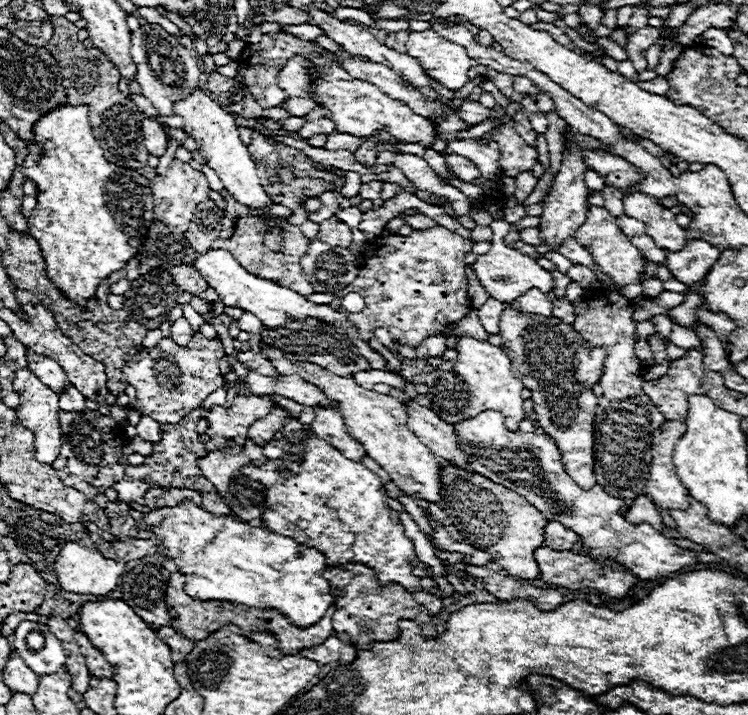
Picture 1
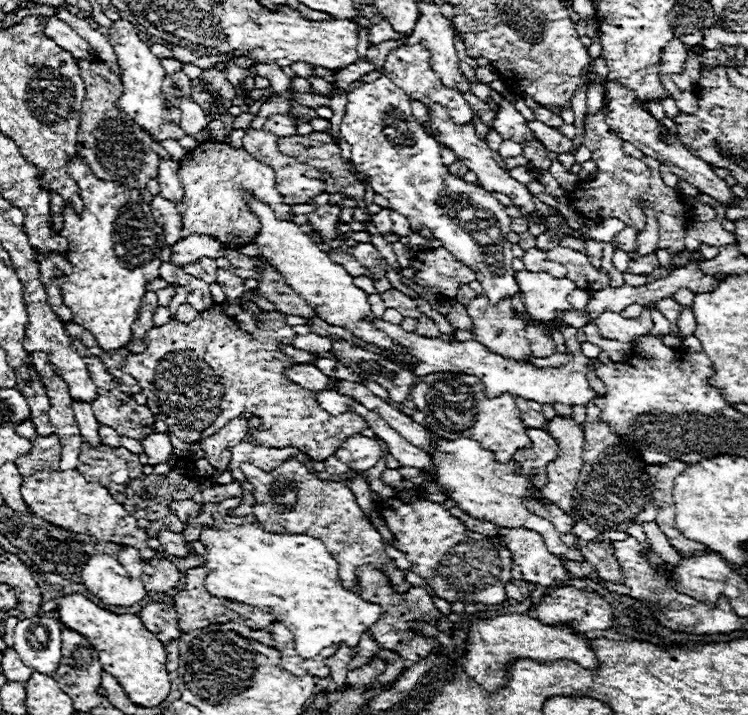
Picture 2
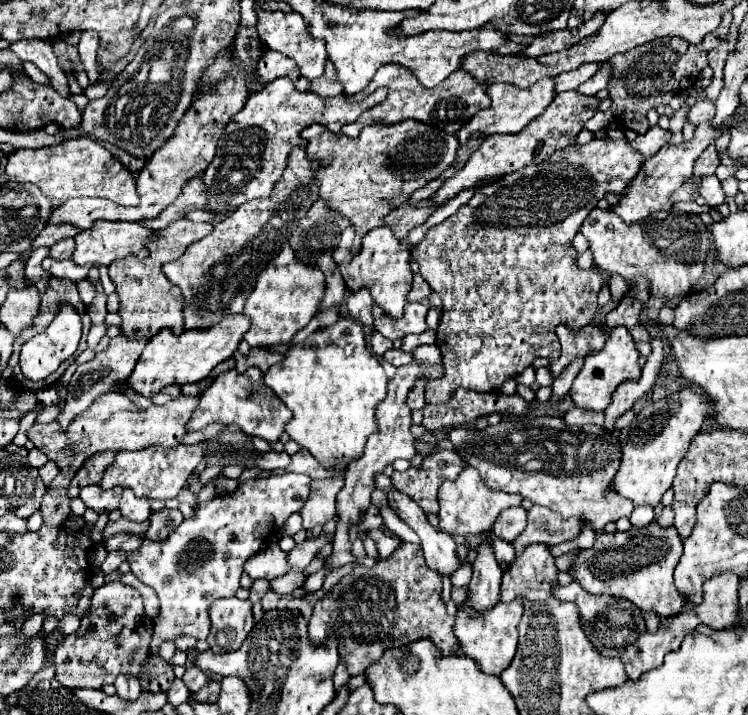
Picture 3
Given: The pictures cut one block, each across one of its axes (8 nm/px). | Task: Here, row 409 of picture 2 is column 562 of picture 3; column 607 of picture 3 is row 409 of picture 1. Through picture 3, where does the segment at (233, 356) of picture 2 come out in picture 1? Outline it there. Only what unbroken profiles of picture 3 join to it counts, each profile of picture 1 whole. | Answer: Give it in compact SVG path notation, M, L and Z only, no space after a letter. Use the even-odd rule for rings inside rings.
M196 334L188 346L178 346L172 338L162 338L154 348L142 348L136 352L130 360L126 360L122 368L122 378L136 388L136 408L142 416L150 416L160 424L176 424L180 418L196 410L208 394L224 386L224 378L220 376L218 364L224 358L224 346L220 340L204 338L202 334ZM274 408L274 410L270 412L270 416L256 421L255 425L252 424L248 431L248 437L252 438L256 444L264 446L264 444L266 444L268 440L272 440L272 436L286 424L286 420L288 420L286 410Z

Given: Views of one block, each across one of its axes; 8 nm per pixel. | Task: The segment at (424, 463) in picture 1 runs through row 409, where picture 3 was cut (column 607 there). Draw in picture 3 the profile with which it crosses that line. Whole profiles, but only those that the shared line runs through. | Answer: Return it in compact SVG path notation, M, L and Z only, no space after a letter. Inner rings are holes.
M614 328L608 334L608 340L600 352L588 352L588 358L584 358L584 366L578 372L570 396L578 408L588 410L604 410L610 404L610 396L616 390L616 386L624 380L636 380L640 378L640 366L638 366L638 350L636 344L626 328Z

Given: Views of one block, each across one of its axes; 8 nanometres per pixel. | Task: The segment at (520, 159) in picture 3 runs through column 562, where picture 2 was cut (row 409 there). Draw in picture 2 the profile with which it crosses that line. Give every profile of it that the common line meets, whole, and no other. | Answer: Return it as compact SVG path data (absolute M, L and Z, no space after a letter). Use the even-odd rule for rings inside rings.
M98 392L92 402L92 412L100 424L114 428L118 434L142 440L154 432L154 414L134 402L124 392Z

